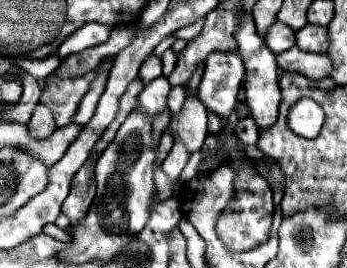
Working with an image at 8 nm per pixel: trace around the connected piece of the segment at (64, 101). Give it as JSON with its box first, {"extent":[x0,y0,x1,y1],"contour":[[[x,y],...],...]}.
{"extent":[39,71,97,127],"contour":[[[95,71],[85,73],[79,79],[45,79],[41,81],[41,99],[39,103],[49,107],[55,119],[55,127],[65,127],[73,115],[77,113],[77,107],[83,99],[83,95],[89,91],[89,85],[97,77]]]}

